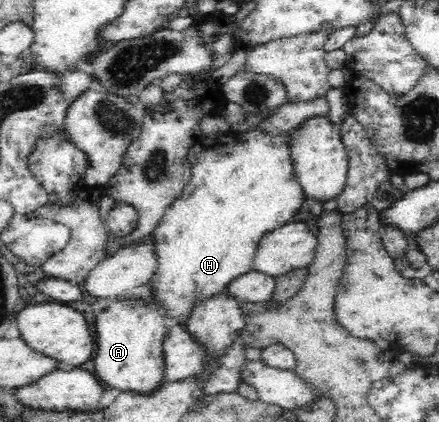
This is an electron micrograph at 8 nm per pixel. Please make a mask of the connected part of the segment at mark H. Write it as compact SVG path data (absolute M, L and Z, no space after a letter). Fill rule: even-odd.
M257 126L249 132L229 130L215 138L202 136L191 146L187 156L191 161L191 183L167 207L151 234L155 239L158 264L148 286L156 304L160 304L175 322L181 323L181 318L187 318L195 301L222 291L235 278L251 271L256 247L263 236L293 221L293 216L299 212L306 194L297 181L291 160L290 143L295 134L296 128L285 134L270 134Z

